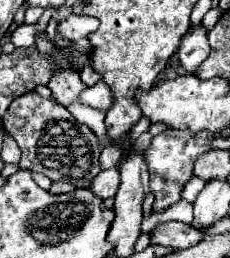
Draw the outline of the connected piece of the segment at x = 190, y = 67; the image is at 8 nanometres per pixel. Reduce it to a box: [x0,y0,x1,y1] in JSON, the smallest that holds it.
[179,26,209,74]

